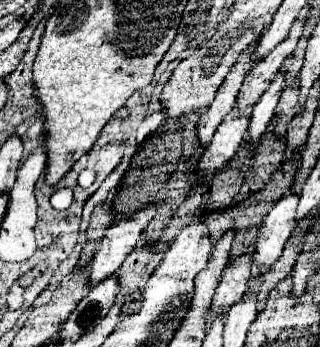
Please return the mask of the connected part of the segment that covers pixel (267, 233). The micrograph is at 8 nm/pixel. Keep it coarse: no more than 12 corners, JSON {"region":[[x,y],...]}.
{"region":[[287,193],[257,231],[253,265],[269,269],[297,227],[299,195]]}

